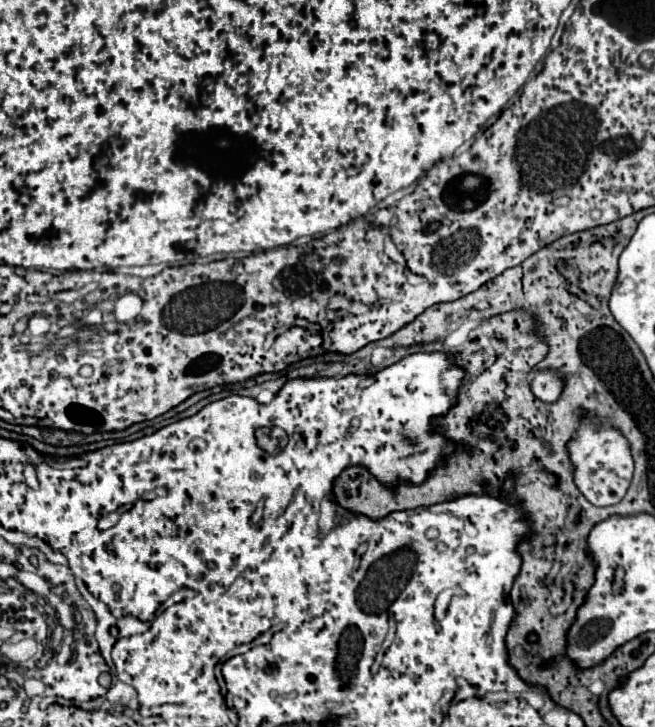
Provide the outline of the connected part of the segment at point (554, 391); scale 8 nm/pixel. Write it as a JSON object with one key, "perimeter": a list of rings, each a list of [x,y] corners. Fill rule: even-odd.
{"perimeter":[[[546,370],[534,376],[532,380],[532,392],[544,400],[544,402],[554,402],[562,394],[562,376],[556,370]]]}

